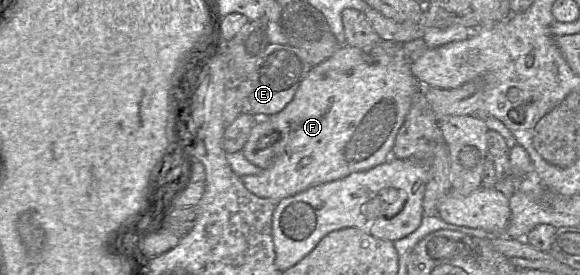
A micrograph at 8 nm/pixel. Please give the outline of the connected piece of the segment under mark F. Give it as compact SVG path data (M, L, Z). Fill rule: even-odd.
M380 40L370 50L362 50L346 44L342 45L330 58L312 67L299 84L292 101L281 112L269 117L269 120L280 135L278 153L271 166L267 169L262 169L260 174L240 177L244 187L257 197L278 202L312 186L335 181L354 172L368 170L384 163L391 157L397 132L411 108L414 94L420 87L423 87L423 85L420 85L413 75L410 62L403 54L402 44Z

